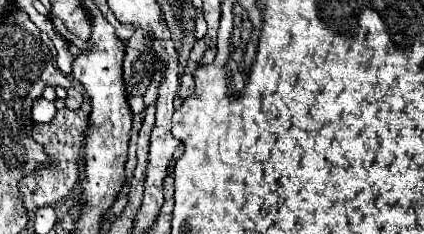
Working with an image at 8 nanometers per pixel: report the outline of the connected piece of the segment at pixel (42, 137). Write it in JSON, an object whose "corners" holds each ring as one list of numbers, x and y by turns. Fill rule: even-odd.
{"corners":[[69,108,57,110,55,118,47,124,31,122,33,140,43,144,45,154,49,156,49,164,37,166,31,174,19,180,19,198,27,212,33,212,35,208,41,208,41,206,51,206,73,190,75,182,79,180,79,158,81,158,79,154,83,154,83,138,87,128,85,124,87,124,87,114,81,110,69,110]]}

